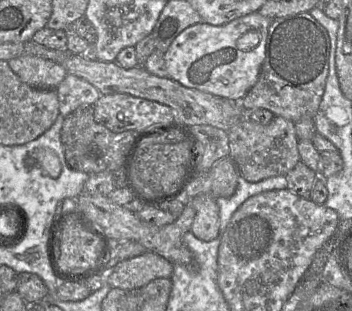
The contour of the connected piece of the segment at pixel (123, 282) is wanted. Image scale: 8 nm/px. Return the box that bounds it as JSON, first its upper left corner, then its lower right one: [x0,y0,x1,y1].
[104,252,174,290]

